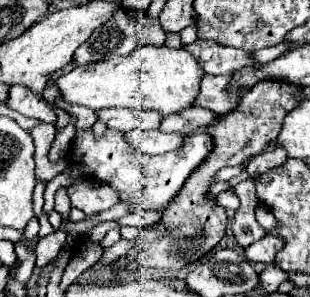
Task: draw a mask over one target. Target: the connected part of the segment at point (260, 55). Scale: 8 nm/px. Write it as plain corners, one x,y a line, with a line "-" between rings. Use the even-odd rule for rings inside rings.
278,44
278,46
272,46
272,48
262,48
262,50
254,52
252,58
254,58
256,62
264,64
264,62
270,62
270,60
278,58
280,54
284,54
284,44

